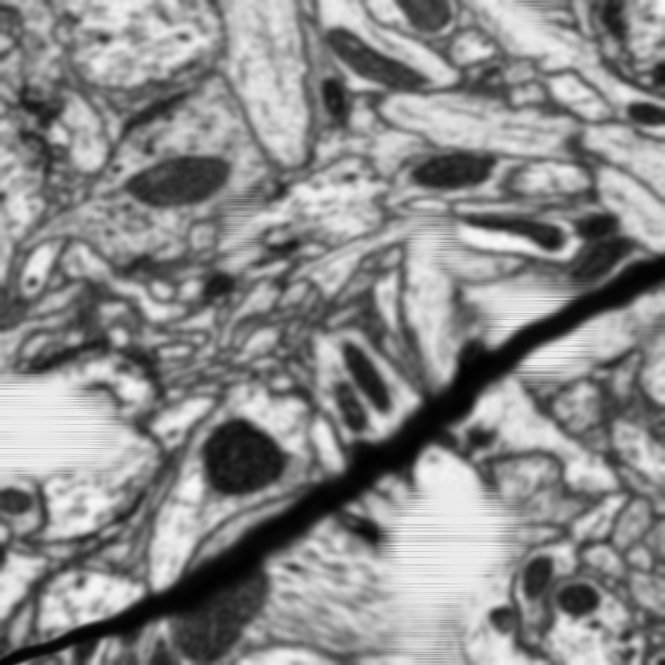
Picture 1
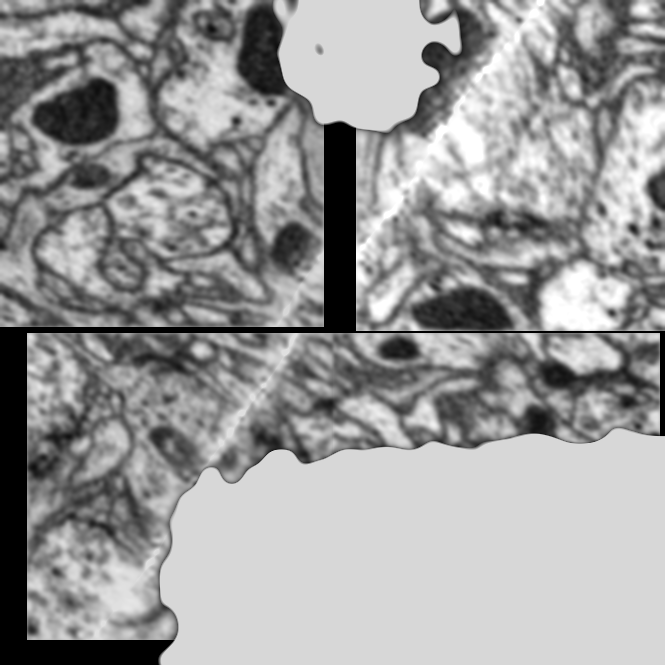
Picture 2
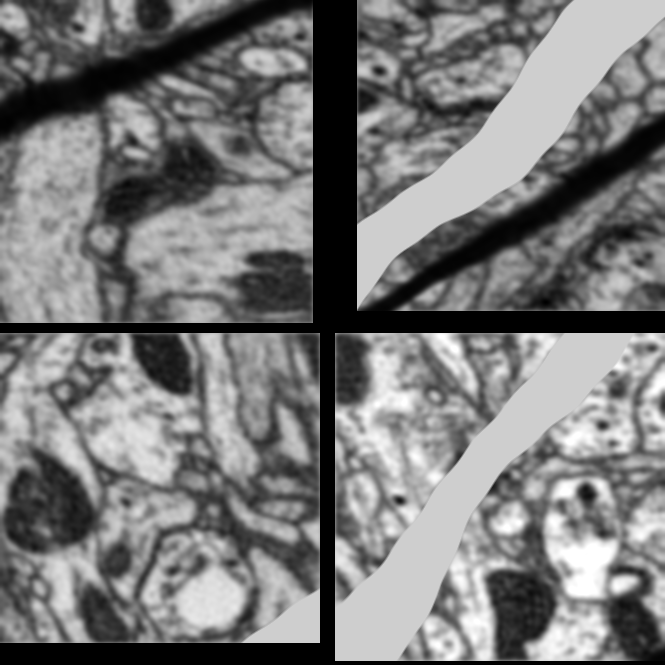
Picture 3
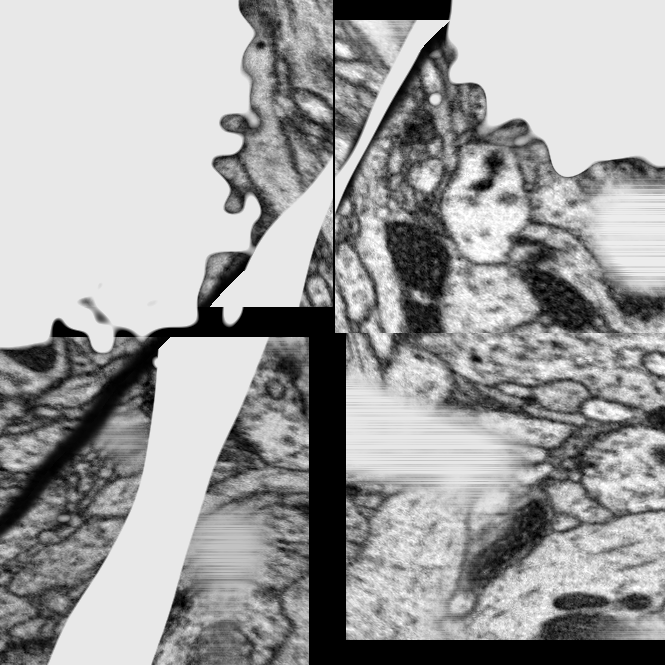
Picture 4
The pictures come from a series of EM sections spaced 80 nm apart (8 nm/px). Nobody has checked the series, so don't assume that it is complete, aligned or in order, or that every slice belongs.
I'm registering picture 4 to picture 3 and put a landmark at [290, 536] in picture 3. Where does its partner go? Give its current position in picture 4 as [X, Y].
[238, 174]

